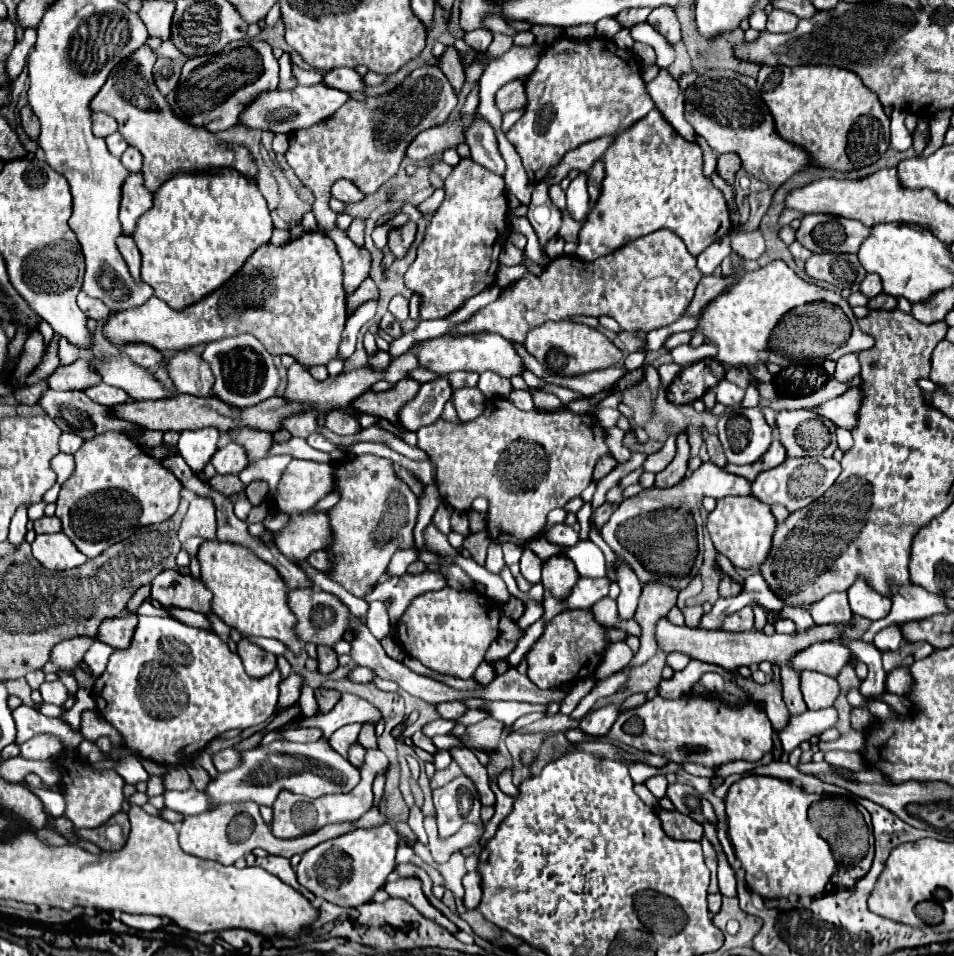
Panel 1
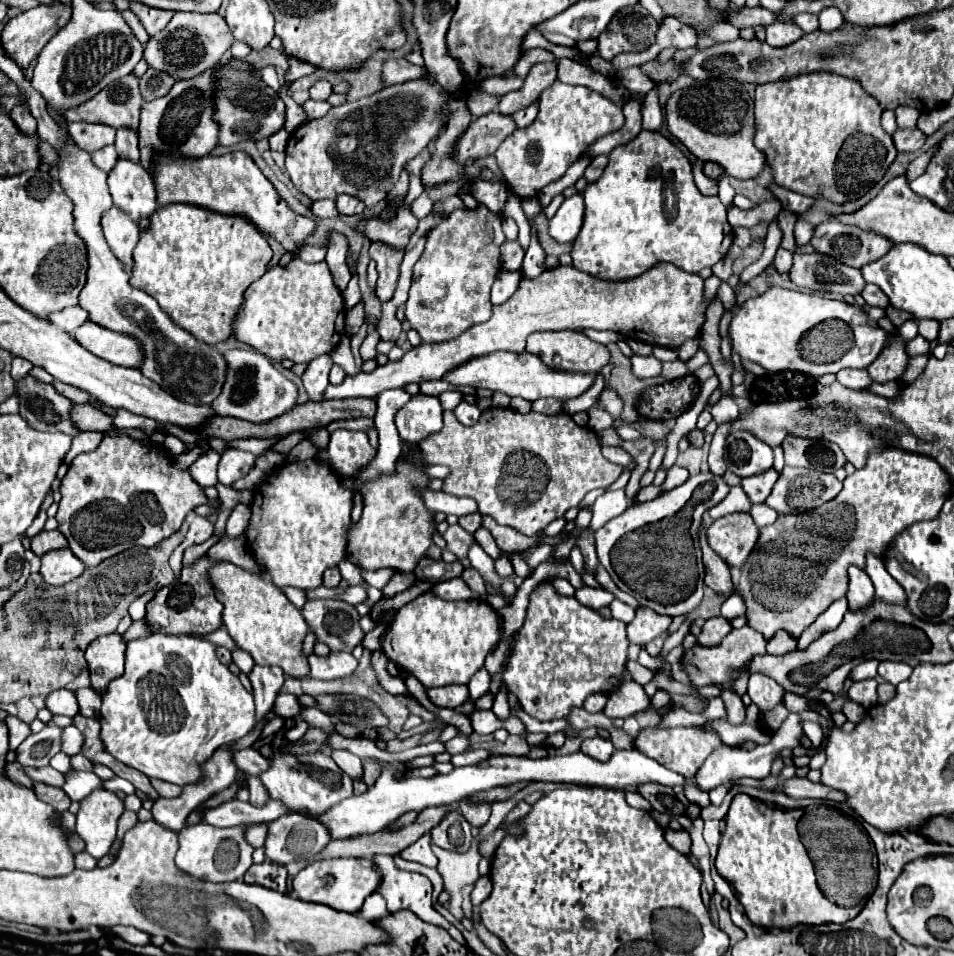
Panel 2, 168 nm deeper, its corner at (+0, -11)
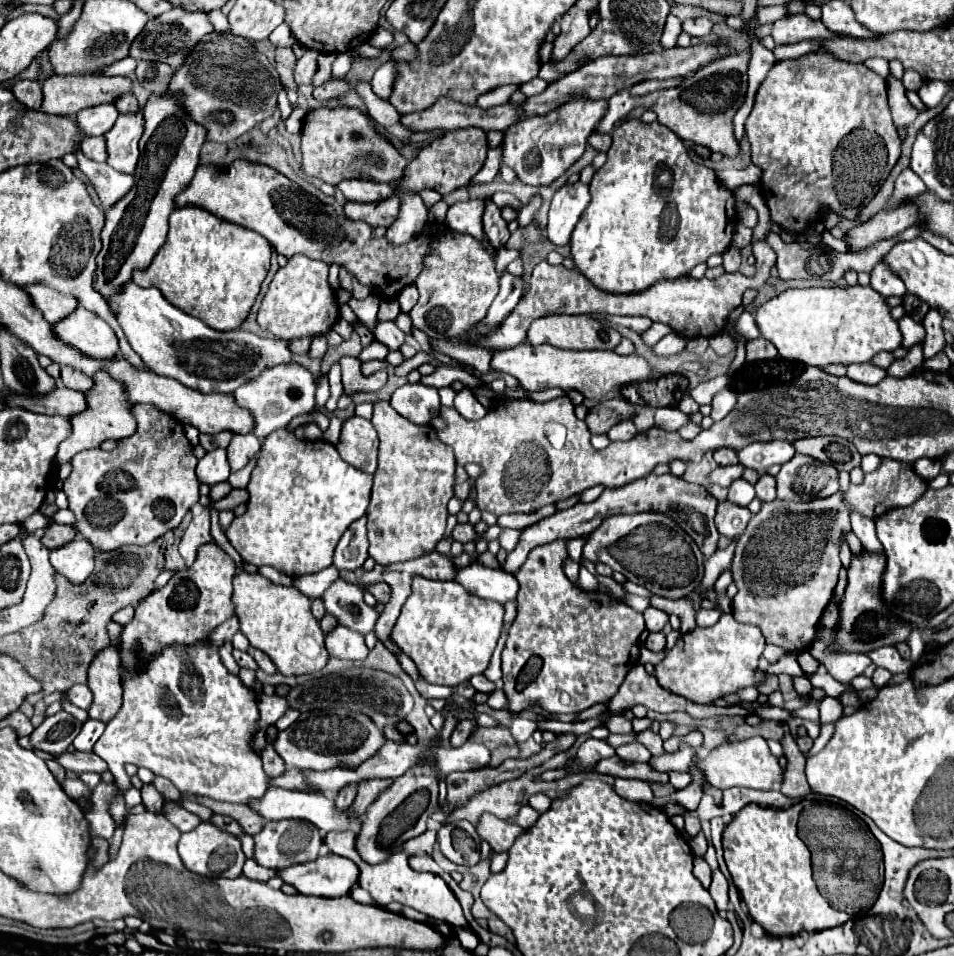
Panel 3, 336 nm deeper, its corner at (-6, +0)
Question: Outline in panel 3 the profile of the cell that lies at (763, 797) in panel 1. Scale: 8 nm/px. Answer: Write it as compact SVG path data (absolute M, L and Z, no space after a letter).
M752 803L734 817L722 837L724 861L732 875L732 883L748 905L750 917L774 937L824 931L834 925L844 925L850 919L848 913L832 909L816 889L810 851L796 831L800 811L800 803L788 809L764 809Z

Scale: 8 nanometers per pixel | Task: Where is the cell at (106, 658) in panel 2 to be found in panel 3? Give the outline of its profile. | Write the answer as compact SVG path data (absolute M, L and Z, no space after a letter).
M110 645L90 665L88 673L88 687L94 693L94 703L88 711L92 719L102 723L110 721L114 713L118 713L122 705L122 685L120 685L120 671L118 671L118 647Z

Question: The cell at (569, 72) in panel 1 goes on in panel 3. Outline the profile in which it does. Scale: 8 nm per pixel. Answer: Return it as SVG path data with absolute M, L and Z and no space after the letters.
M576 99L568 105L560 105L548 115L528 117L512 125L504 133L504 163L512 167L518 179L526 185L550 185L554 183L574 161L578 161L586 149L588 135L606 113L606 101L582 101Z

